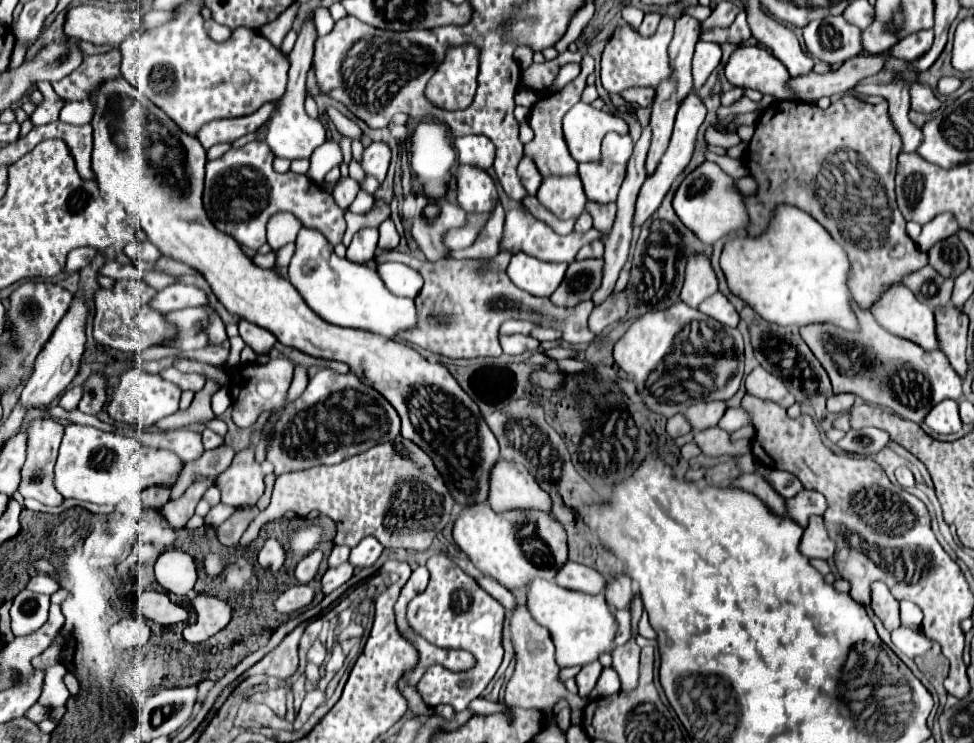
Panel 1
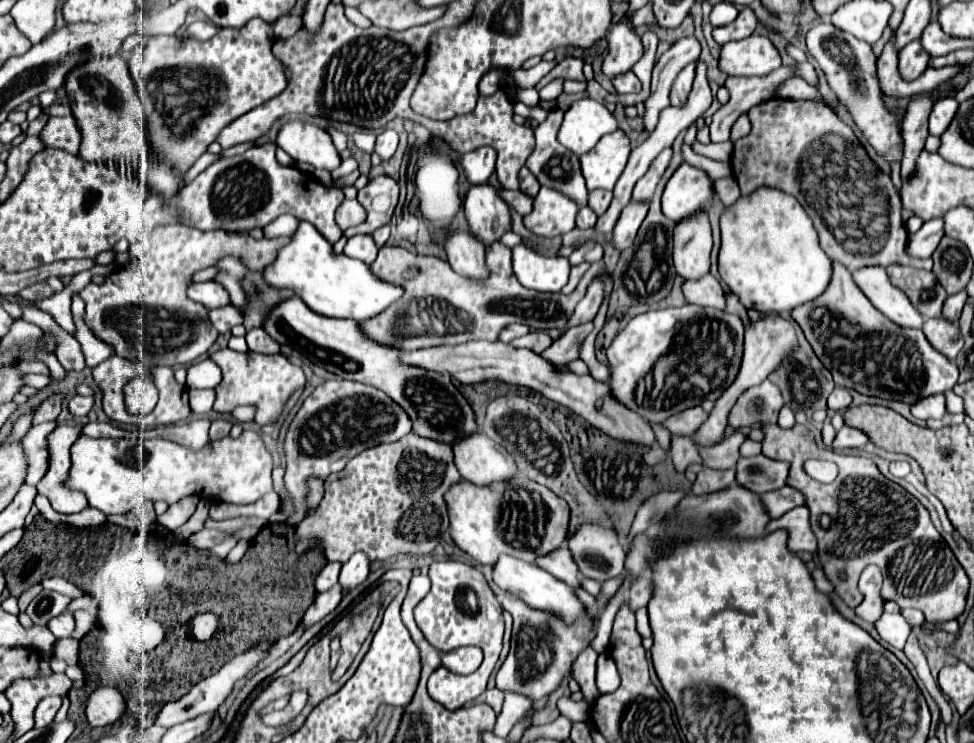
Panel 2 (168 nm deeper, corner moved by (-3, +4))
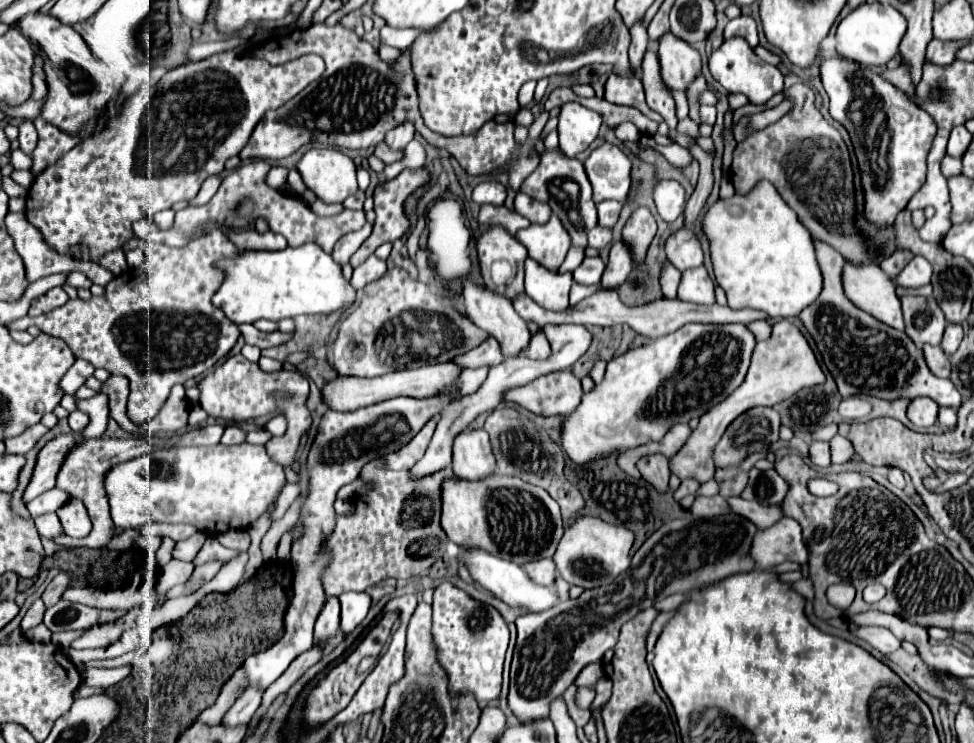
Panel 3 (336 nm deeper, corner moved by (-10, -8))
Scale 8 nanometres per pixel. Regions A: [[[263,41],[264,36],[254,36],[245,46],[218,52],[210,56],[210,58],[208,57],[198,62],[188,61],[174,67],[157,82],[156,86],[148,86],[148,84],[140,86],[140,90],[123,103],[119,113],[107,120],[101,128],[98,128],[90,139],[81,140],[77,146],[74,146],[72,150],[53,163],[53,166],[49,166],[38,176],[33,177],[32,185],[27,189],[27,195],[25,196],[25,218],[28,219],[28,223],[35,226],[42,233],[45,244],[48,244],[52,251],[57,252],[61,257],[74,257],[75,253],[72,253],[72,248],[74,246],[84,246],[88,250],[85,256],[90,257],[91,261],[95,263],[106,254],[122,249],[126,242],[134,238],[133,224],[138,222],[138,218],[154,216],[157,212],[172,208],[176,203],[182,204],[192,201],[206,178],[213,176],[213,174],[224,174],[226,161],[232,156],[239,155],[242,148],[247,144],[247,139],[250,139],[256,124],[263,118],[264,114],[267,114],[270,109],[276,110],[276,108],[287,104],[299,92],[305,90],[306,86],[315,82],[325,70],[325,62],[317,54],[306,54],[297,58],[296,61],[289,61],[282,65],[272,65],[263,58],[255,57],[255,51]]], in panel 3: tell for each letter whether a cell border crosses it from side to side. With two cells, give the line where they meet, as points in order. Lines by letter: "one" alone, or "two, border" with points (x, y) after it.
A: one

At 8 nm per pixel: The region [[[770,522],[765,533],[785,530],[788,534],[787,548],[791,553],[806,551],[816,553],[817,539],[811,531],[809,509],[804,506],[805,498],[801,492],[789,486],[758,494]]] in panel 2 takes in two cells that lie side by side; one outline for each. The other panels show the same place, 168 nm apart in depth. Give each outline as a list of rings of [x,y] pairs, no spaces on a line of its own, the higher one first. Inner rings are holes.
[[[783,486],[781,489],[772,490],[768,493],[758,494],[758,497],[770,519],[780,518],[785,512],[805,504],[803,494],[789,486]]]
[[[797,506],[777,519],[770,519],[765,533],[776,530],[785,530],[788,534],[787,548],[791,553],[806,551],[816,553],[817,539],[811,531],[809,523],[809,509],[806,506]]]

